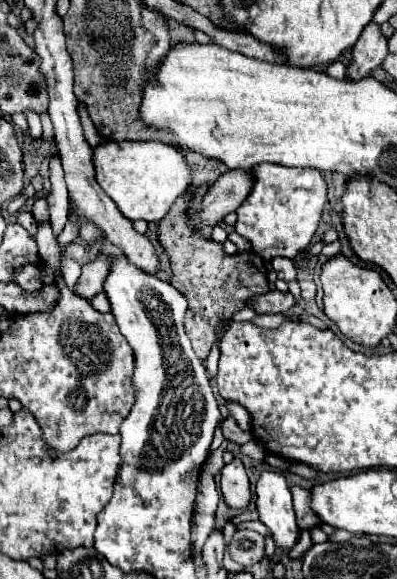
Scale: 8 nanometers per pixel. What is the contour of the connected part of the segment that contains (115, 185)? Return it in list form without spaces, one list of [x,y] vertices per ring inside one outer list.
[[[108,141],[94,151],[96,181],[130,221],[158,221],[192,185],[186,153],[160,141]]]

